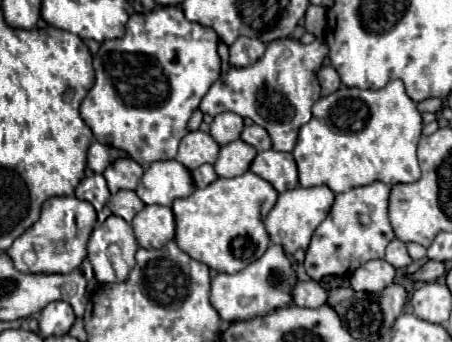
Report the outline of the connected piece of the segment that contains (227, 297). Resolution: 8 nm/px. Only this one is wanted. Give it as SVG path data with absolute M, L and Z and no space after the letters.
M270 244L266 254L256 262L248 264L244 270L236 274L218 274L212 280L210 302L222 320L246 322L256 316L266 316L278 308L290 306L296 282L298 282L296 270L292 268L292 262L286 256L284 248L280 244Z

